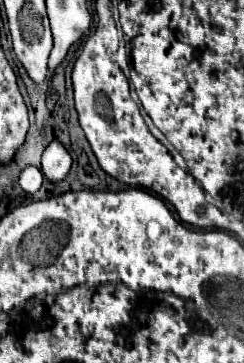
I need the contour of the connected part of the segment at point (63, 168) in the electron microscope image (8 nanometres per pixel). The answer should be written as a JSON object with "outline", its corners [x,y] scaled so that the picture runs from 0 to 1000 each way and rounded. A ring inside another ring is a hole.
{"outline":[[[221,383],[172,421],[172,477],[197,499],[238,504],[254,493],[270,493],[270,482],[295,466],[295,427],[279,421],[279,410]]]}

